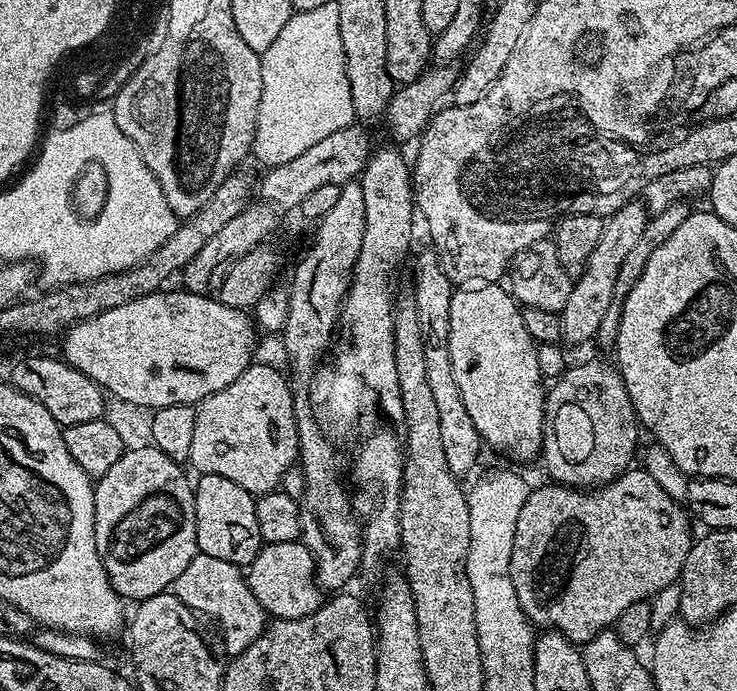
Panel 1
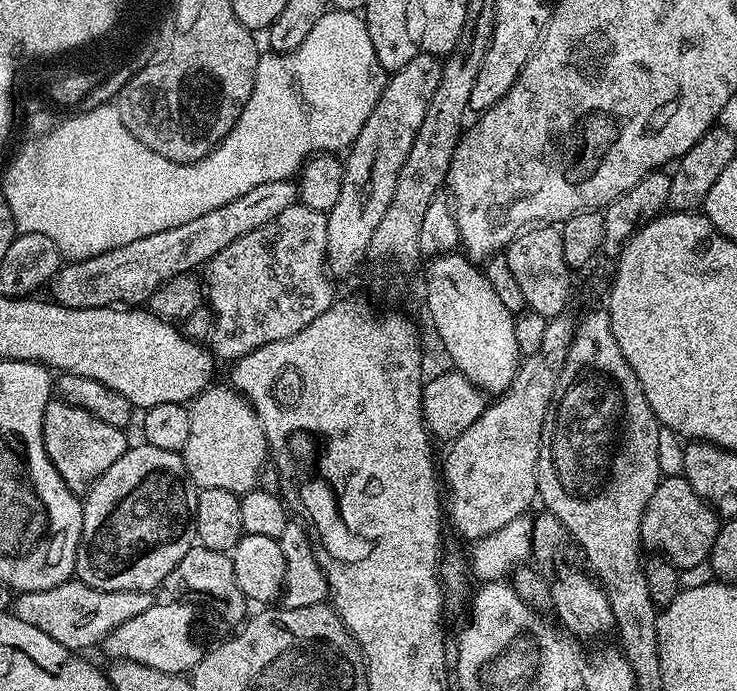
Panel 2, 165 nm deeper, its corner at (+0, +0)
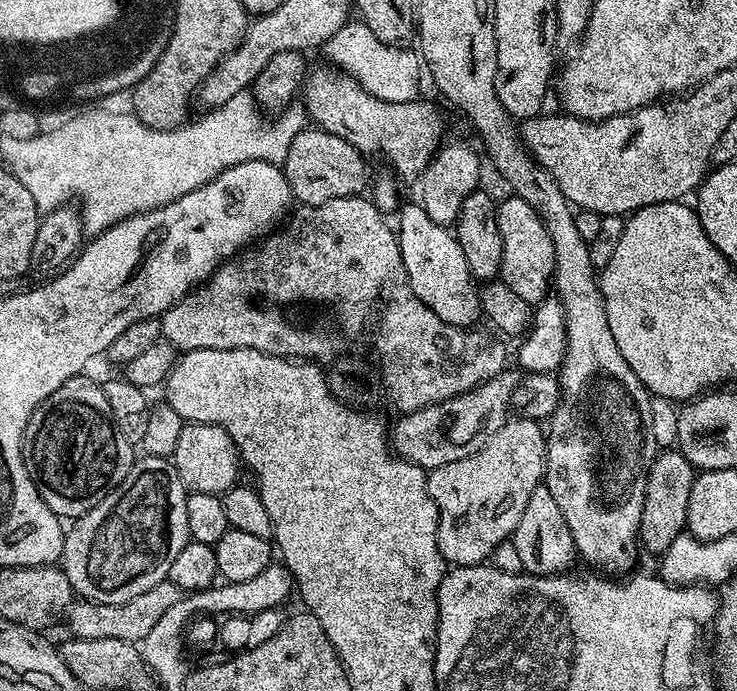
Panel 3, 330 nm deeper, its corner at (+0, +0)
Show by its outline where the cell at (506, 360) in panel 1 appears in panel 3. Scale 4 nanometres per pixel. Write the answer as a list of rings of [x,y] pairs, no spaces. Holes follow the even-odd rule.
[[[419,202],[404,206],[398,212],[398,239],[408,285],[422,302],[426,302],[426,306],[430,306],[430,310],[434,310],[434,314],[438,314],[438,318],[442,318],[442,322],[457,324],[459,328],[475,325],[475,320],[479,321],[482,316],[480,293],[477,281],[470,274],[470,266],[466,266],[462,246],[448,228],[430,220],[430,214],[426,214]]]

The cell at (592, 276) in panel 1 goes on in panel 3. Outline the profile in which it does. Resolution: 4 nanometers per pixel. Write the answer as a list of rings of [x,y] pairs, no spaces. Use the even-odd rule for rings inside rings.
[[[509,418],[473,456],[467,456],[458,462],[446,462],[446,466],[438,466],[428,472],[428,493],[430,498],[434,498],[434,506],[438,506],[438,550],[442,554],[445,565],[465,568],[466,566],[485,563],[491,557],[494,546],[498,546],[498,542],[511,537],[512,531],[518,526],[518,521],[522,519],[522,510],[526,510],[526,502],[530,502],[530,494],[534,494],[534,490],[541,487],[544,479],[546,432],[537,421],[531,418],[519,419]]]

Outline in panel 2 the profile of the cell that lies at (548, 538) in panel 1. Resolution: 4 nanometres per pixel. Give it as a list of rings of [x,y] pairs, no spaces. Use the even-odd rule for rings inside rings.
[[[666,476],[654,490],[642,514],[640,543],[645,549],[667,556],[677,569],[705,563],[720,533],[721,517],[685,482],[683,476]]]

